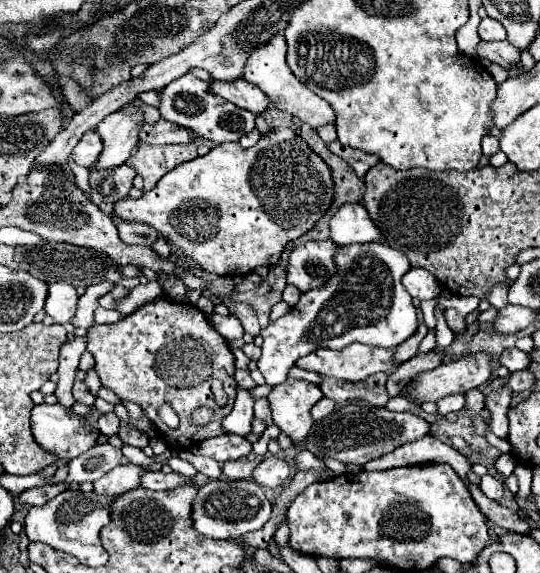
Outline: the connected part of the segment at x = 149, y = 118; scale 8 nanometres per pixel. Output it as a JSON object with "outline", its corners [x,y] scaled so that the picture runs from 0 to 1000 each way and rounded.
{"outline":[[[248,173],[248,176],[241,176],[241,183],[256,183],[259,190],[263,190],[263,197],[270,197],[270,215],[289,215],[293,208],[296,208],[296,197],[293,197],[293,190],[285,190],[285,187],[278,187],[278,183],[270,183],[263,173]]]}

